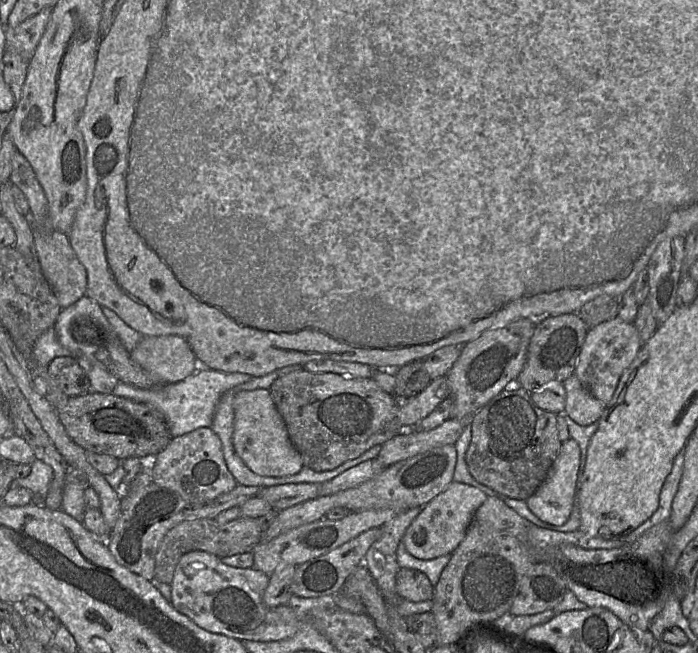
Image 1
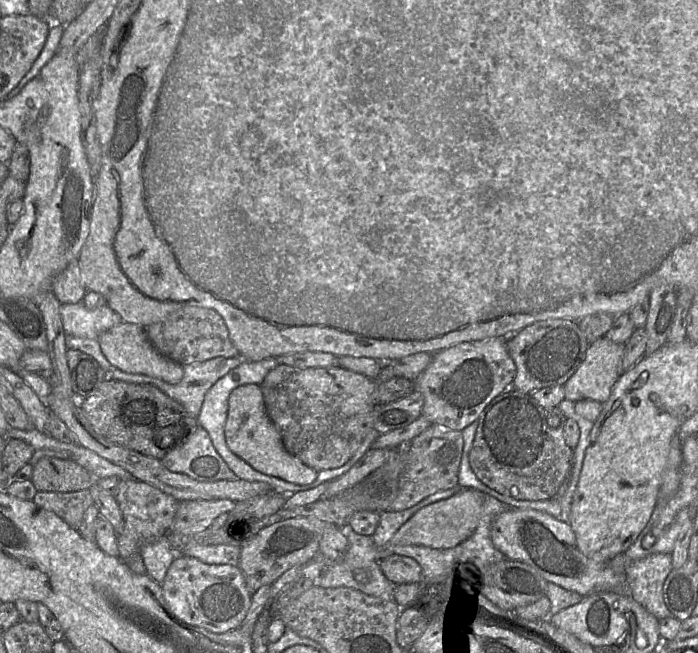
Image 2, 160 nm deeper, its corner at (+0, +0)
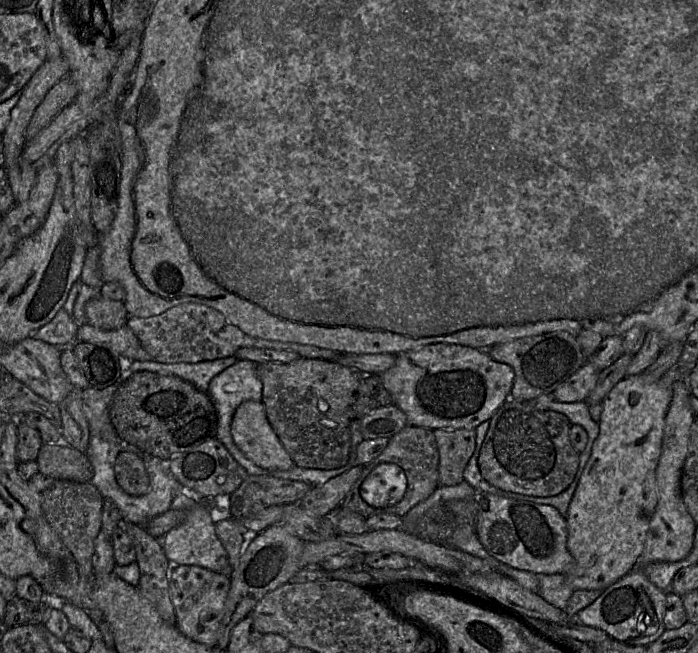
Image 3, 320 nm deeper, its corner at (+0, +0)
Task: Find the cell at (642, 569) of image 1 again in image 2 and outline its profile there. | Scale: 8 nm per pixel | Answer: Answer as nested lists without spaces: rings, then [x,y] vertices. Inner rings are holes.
[[[512,509],[498,515],[491,527],[493,545],[507,559],[531,566],[546,581],[582,597],[605,591],[627,592],[626,572],[614,570],[607,562],[597,562],[579,549],[570,523],[533,509]]]

